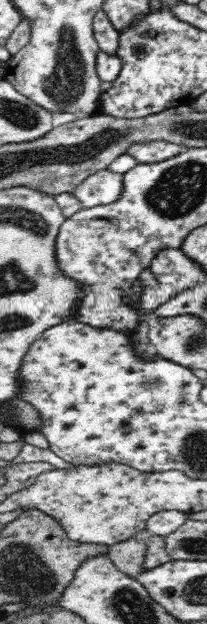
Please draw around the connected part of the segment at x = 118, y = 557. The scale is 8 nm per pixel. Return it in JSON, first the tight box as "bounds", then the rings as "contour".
{"bounds":[108,528,151,577],"contour":[[[145,528],[136,532],[123,542],[111,545],[108,553],[115,566],[126,575],[134,577],[144,569],[144,555],[147,549],[147,541],[151,534]]]}

